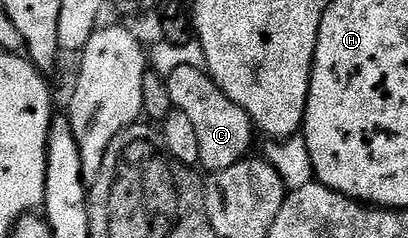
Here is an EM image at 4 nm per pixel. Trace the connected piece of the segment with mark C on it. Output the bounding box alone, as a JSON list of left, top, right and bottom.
[166,64,254,173]

